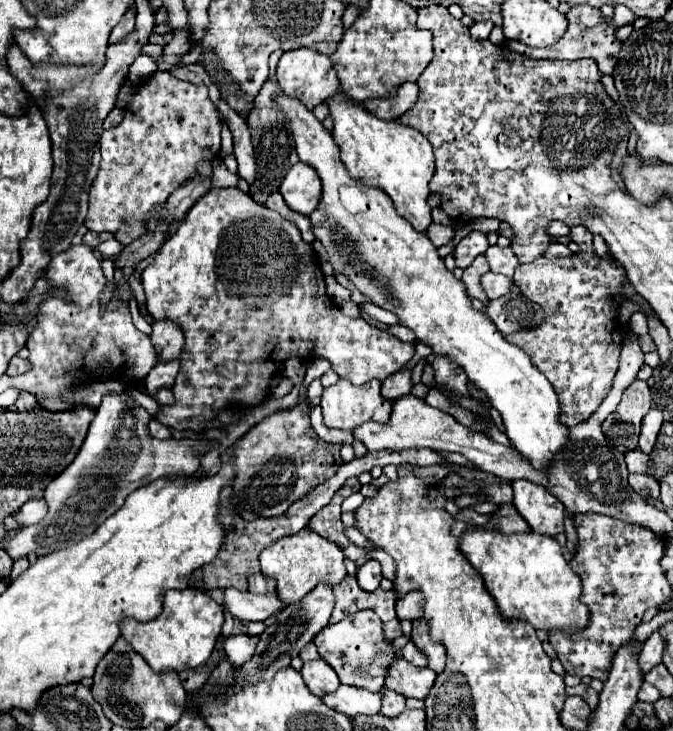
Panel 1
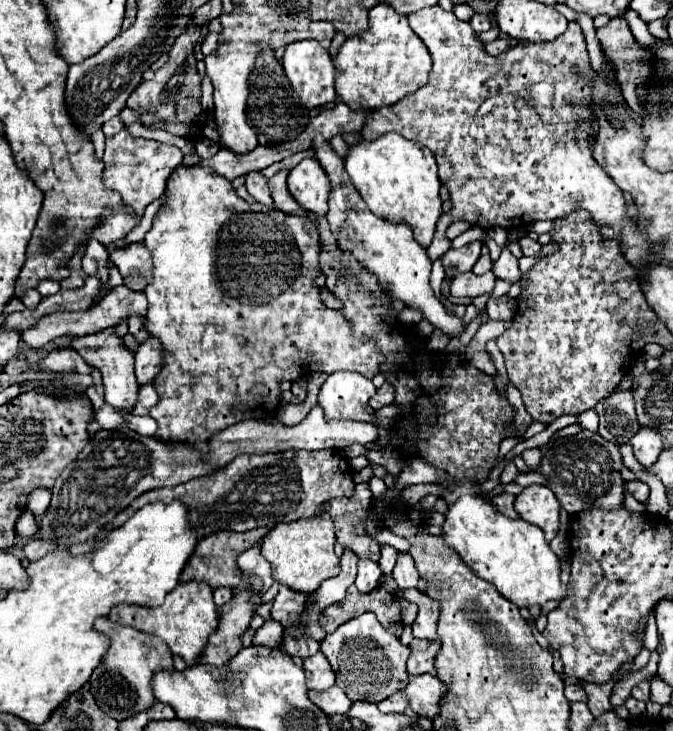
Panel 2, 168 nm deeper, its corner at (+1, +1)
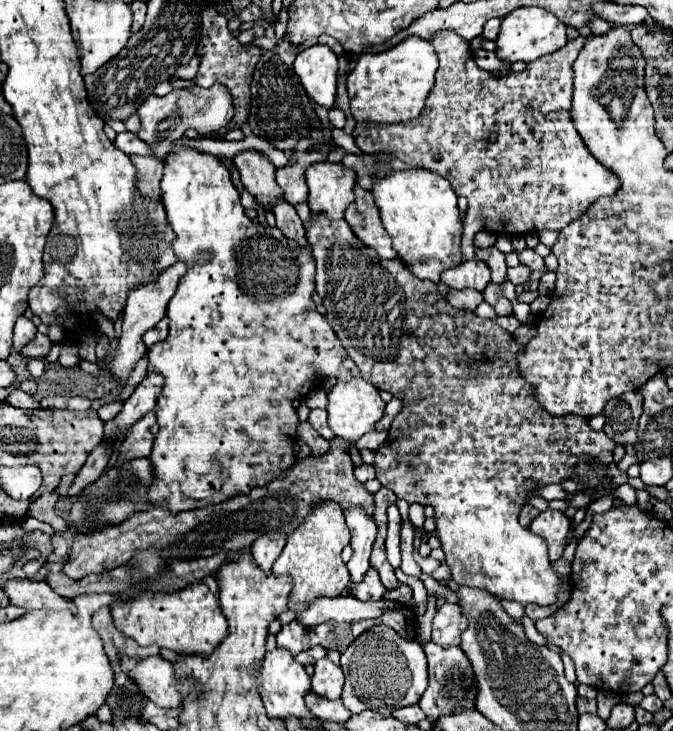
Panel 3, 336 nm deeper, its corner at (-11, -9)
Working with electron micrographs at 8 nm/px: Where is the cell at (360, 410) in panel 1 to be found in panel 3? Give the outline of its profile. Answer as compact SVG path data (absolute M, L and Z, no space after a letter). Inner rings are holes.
M360 376L352 378L350 382L336 382L336 386L328 394L328 424L330 424L330 430L336 436L354 444L360 436L374 430L374 424L384 416L384 408L386 408L386 404L382 402L376 386L362 380Z

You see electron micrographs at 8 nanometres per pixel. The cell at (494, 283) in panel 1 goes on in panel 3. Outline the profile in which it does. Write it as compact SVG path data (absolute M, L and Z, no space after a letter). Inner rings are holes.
M468 288L468 290L450 290L450 292L446 294L446 300L448 300L454 308L458 308L458 310L474 310L484 298L482 298L480 292Z

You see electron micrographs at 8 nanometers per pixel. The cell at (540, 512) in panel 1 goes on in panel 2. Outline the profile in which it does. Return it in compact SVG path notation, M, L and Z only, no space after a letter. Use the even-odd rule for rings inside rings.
M542 484L526 486L516 496L514 508L522 520L540 526L548 542L558 534L560 502L556 500L556 494L552 494L548 486L542 486Z

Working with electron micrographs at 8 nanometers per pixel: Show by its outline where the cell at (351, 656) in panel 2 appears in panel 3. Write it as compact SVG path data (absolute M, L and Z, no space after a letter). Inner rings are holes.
M378 626L378 632L366 630L360 634L342 654L340 664L342 672L346 674L342 702L352 714L418 704L428 686L428 670L422 644L416 640L404 640L388 626Z

